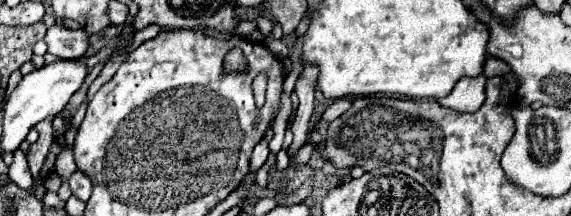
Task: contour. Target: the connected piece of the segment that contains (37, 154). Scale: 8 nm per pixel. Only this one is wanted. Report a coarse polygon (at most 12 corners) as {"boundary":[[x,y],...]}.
{"boundary":[[52,118],[36,124],[38,142],[30,144],[26,158],[34,178],[28,190],[36,194],[38,176],[54,144]]}

